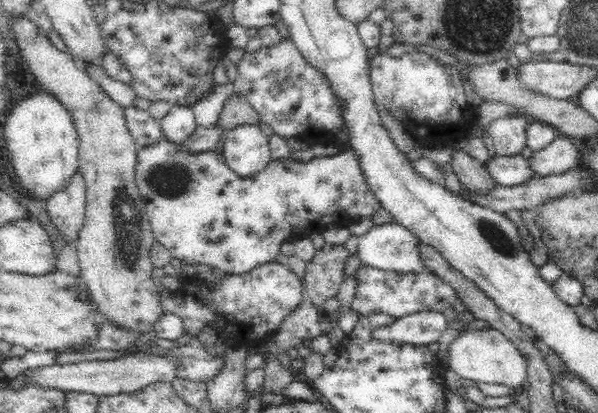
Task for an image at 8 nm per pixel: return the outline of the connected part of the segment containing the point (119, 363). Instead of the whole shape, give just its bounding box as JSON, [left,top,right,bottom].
[23,353,176,396]

